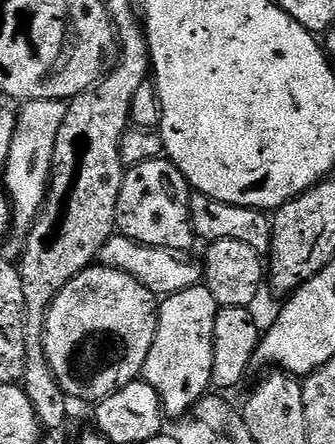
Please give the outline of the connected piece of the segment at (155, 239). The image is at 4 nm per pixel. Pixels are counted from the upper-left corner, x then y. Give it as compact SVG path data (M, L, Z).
M166 157L126 168L121 181L121 197L117 197L115 226L118 234L146 247L187 253L197 243L195 230L191 228L192 194L191 184Z

